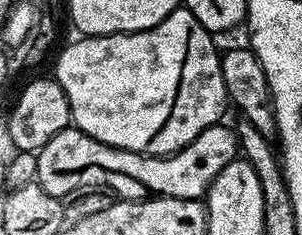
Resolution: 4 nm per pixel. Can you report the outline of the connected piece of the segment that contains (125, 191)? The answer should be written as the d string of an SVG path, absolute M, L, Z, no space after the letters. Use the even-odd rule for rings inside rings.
M225 122L213 123L208 129L204 129L189 143L172 155L141 155L139 151L125 151L119 147L109 147L107 143L96 141L88 137L88 133L78 130L71 125L56 133L52 141L48 141L37 152L38 156L38 186L44 189L52 197L64 200L74 192L80 192L89 188L105 188L113 192L119 200L124 199L148 199L161 197L164 199L202 199L209 191L212 181L224 169L224 165L239 158L240 144L238 132L233 126L225 127Z

